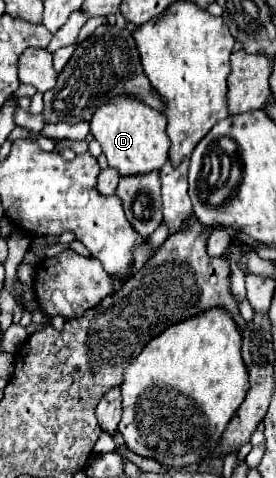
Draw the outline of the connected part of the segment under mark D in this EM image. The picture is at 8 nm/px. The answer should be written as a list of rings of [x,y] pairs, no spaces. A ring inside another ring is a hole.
[[[125,94],[101,106],[91,120],[91,132],[95,140],[101,144],[109,166],[115,168],[121,176],[149,174],[153,170],[159,170],[167,162],[171,144],[169,144],[165,126],[167,126],[167,120],[165,116],[161,116],[161,112]]]

